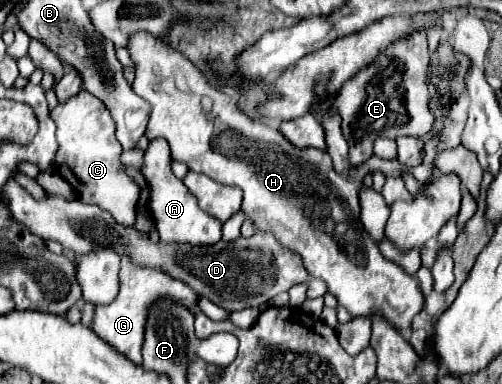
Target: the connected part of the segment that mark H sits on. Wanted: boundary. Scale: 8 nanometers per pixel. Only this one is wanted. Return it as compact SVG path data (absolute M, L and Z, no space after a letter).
M144 31L130 37L128 51L132 61L136 63L136 79L132 89L152 105L150 123L144 133L148 141L164 137L170 143L172 157L186 163L190 171L198 171L220 183L240 187L244 193L244 215L250 217L258 229L270 231L286 249L298 253L308 273L312 277L324 279L328 291L338 299L342 307L348 309L352 317L380 315L398 331L412 329L412 319L424 309L424 295L418 287L418 279L406 275L404 269L394 261L384 259L378 251L378 245L370 239L360 223L358 189L370 169L356 169L350 177L334 173L328 153L318 149L302 151L298 147L292 147L292 143L288 143L280 131L248 117L236 107L236 101L230 95L212 89L206 77L182 53L172 51L164 41L154 39Z

